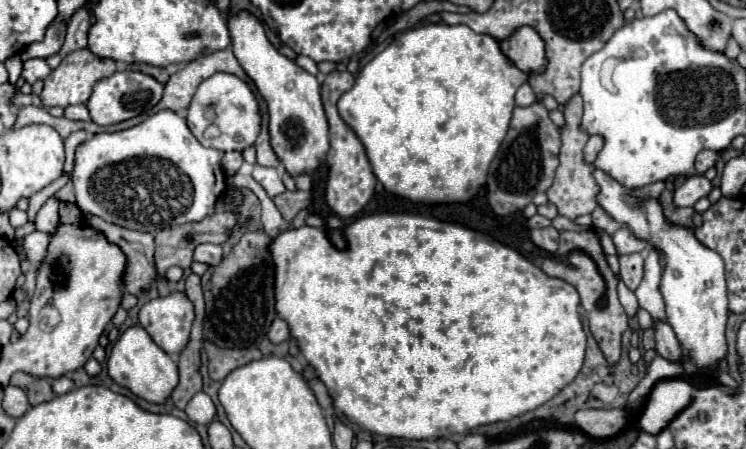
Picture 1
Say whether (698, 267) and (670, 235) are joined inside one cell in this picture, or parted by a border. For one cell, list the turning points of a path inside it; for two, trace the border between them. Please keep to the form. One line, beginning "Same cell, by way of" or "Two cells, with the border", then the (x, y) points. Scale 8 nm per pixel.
Same cell, by way of (698, 256)

